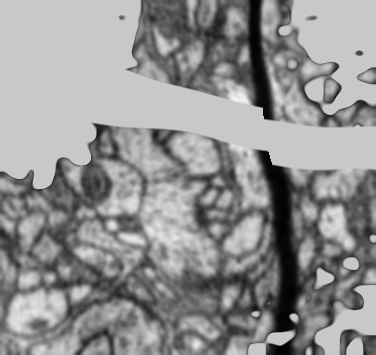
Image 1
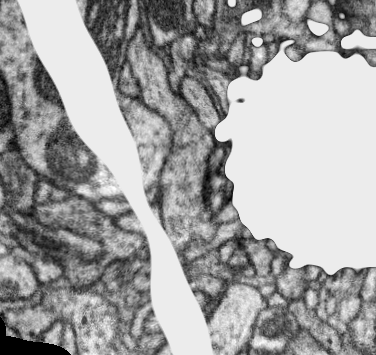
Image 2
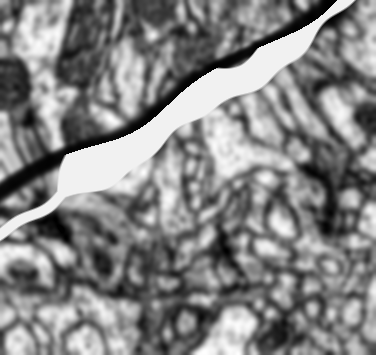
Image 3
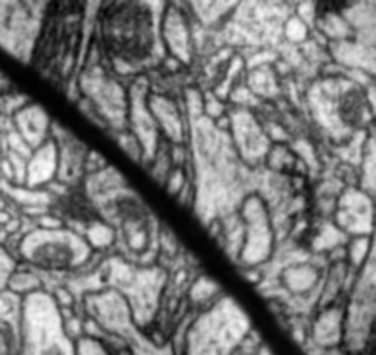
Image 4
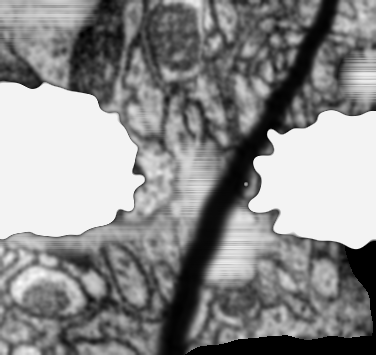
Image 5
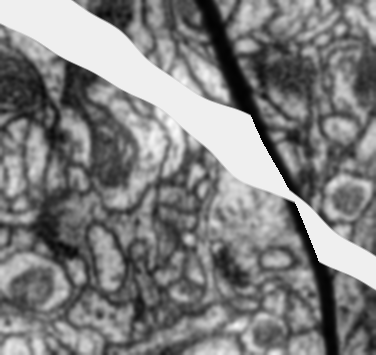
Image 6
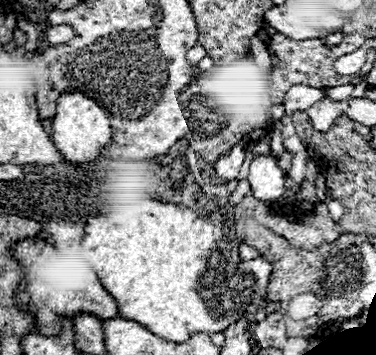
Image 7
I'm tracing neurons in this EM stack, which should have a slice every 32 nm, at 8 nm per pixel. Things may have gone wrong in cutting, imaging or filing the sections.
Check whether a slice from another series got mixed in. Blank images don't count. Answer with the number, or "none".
7

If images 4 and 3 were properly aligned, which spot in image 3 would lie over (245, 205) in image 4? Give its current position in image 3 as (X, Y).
(262, 174)

